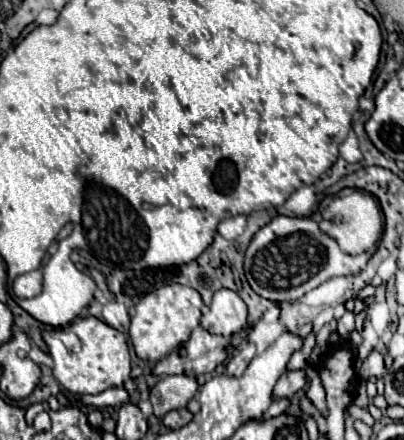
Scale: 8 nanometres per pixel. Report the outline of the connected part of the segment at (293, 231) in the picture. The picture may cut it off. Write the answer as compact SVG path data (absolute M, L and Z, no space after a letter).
M276 216L270 224L254 234L244 254L244 270L248 284L256 294L272 302L296 302L306 292L334 276L352 276L364 270L366 262L372 256L372 250L362 256L350 256L342 252L336 240L320 230L318 222L320 216Z

